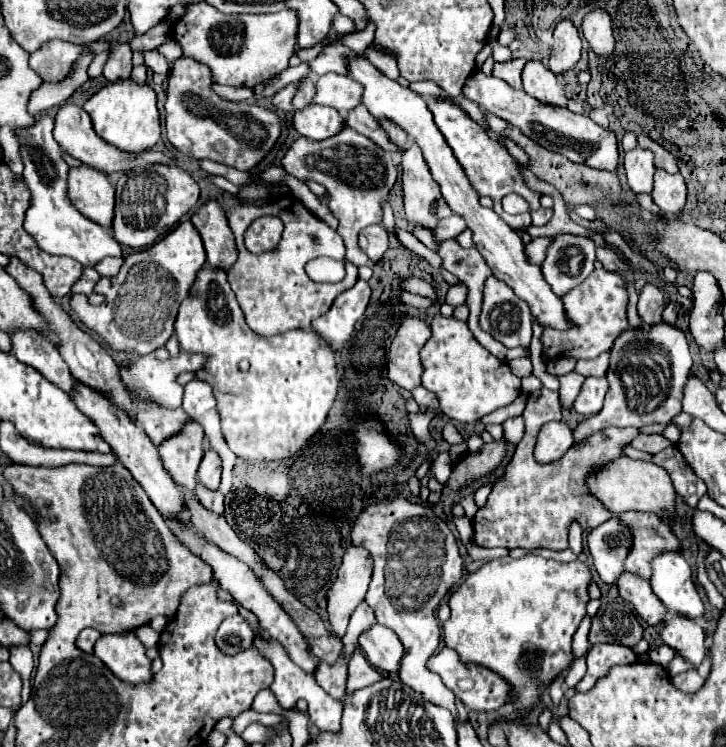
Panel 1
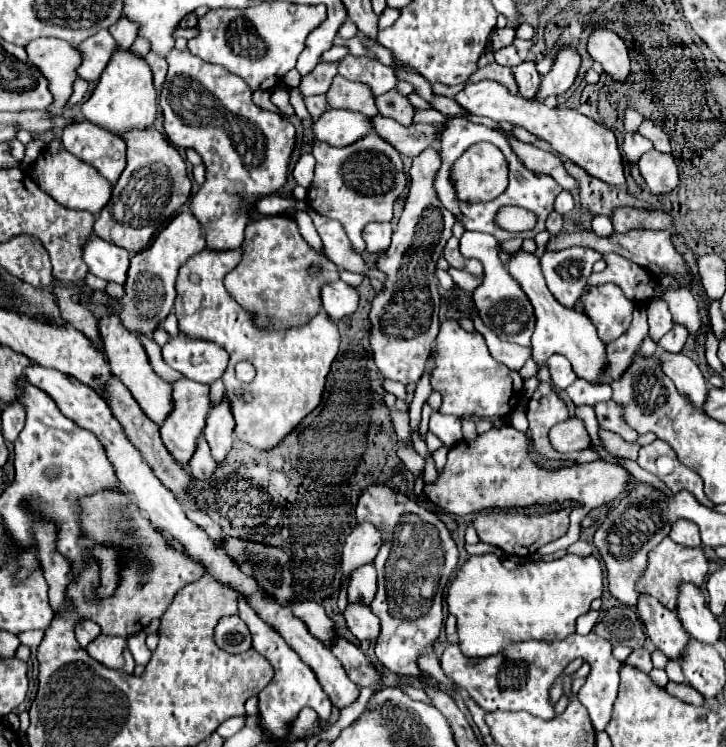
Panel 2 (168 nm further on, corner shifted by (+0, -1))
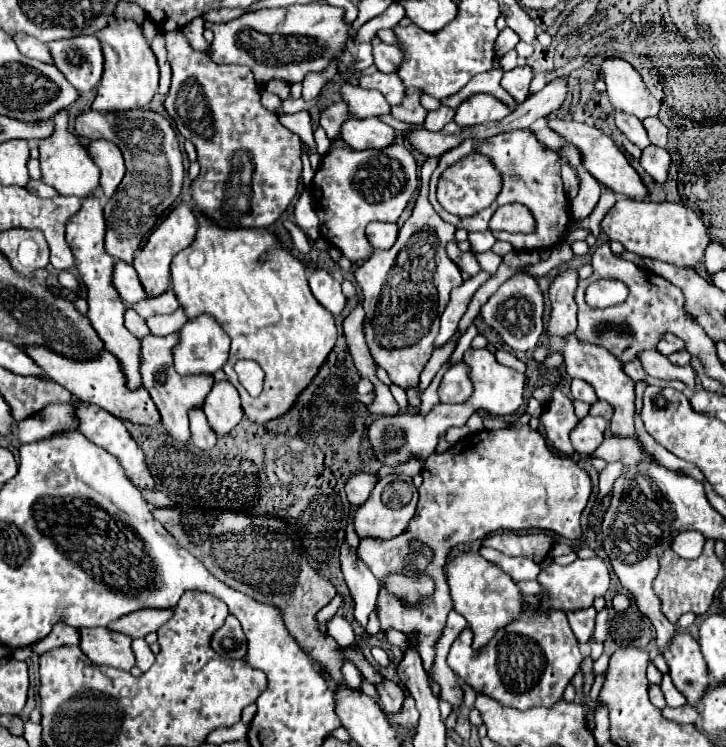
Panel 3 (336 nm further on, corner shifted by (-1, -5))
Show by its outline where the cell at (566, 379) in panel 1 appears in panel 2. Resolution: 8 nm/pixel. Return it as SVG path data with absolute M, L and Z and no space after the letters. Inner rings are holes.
M555 355L555 357L549 357L549 361L547 361L547 363L549 363L551 379L553 379L553 383L555 383L559 389L567 389L567 387L577 379L567 359L563 359L563 357Z

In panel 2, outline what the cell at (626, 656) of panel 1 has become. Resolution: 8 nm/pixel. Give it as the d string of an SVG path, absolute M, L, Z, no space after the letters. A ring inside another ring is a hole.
M573 633L563 641L553 643L533 639L519 641L505 647L503 653L481 659L465 657L459 645L455 643L443 651L441 667L445 675L453 679L455 685L465 689L471 695L471 699L475 699L475 703L481 705L485 711L527 711L535 717L551 719L555 717L555 711L549 701L549 689L563 673L563 669L577 657L583 657L587 663L591 663L587 681L578 692L577 698L586 707L595 731L604 731L611 719L613 703L617 699L619 669L623 663L613 659L611 643L607 643L603 637L595 633L589 633L585 637Z

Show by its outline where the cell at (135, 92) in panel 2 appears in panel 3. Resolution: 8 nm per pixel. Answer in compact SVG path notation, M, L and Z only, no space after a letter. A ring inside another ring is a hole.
M112 19L106 29L96 35L104 51L104 75L98 87L98 95L92 103L94 111L128 111L146 107L158 93L158 65L156 57L146 43L142 29L134 21Z

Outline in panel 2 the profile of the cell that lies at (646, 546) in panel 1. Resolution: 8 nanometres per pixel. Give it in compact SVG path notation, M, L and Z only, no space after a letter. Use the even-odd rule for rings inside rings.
M665 537L659 547L651 551L647 573L639 579L637 589L645 595L655 597L659 603L663 603L667 609L677 609L677 597L679 597L679 585L681 583L693 583L695 587L703 589L705 577L709 573L709 559L701 547L681 547L671 537Z

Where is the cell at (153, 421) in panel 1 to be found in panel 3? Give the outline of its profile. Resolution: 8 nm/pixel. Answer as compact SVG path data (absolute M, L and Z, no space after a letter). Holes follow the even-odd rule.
M88 197L82 201L82 209L72 217L66 225L66 241L72 247L72 253L76 257L76 267L80 271L80 281L88 291L88 319L92 327L96 329L98 337L104 341L104 349L110 351L118 361L120 369L124 369L124 377L128 381L128 389L140 389L140 341L124 327L124 311L126 305L116 293L112 285L112 267L114 259L104 249L104 217L102 217L102 199L100 197Z

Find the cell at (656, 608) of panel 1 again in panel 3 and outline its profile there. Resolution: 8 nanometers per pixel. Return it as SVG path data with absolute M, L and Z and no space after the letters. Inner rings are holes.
M678 633L662 655L670 667L674 685L686 695L690 705L700 707L700 697L704 695L704 689L710 681L698 641L688 633Z

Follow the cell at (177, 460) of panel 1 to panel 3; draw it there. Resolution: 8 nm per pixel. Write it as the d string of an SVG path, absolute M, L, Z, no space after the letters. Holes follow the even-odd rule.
M172 333L168 337L154 337L146 335L142 339L142 383L144 389L150 393L152 401L156 403L162 419L162 429L168 433L168 437L186 443L190 439L190 427L188 427L188 411L200 409L214 385L212 375L196 375L196 377L180 377L174 371L172 365L172 347L178 343L178 333Z

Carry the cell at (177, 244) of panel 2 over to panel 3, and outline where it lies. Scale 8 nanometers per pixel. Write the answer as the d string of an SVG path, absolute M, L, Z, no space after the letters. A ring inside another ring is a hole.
M178 205L148 237L148 243L136 253L132 265L140 277L140 283L144 285L144 291L150 297L158 297L160 293L164 293L164 289L170 287L170 263L176 253L180 253L182 249L192 245L192 241L196 239L196 231L198 231L198 219L192 213L192 209L186 205Z

